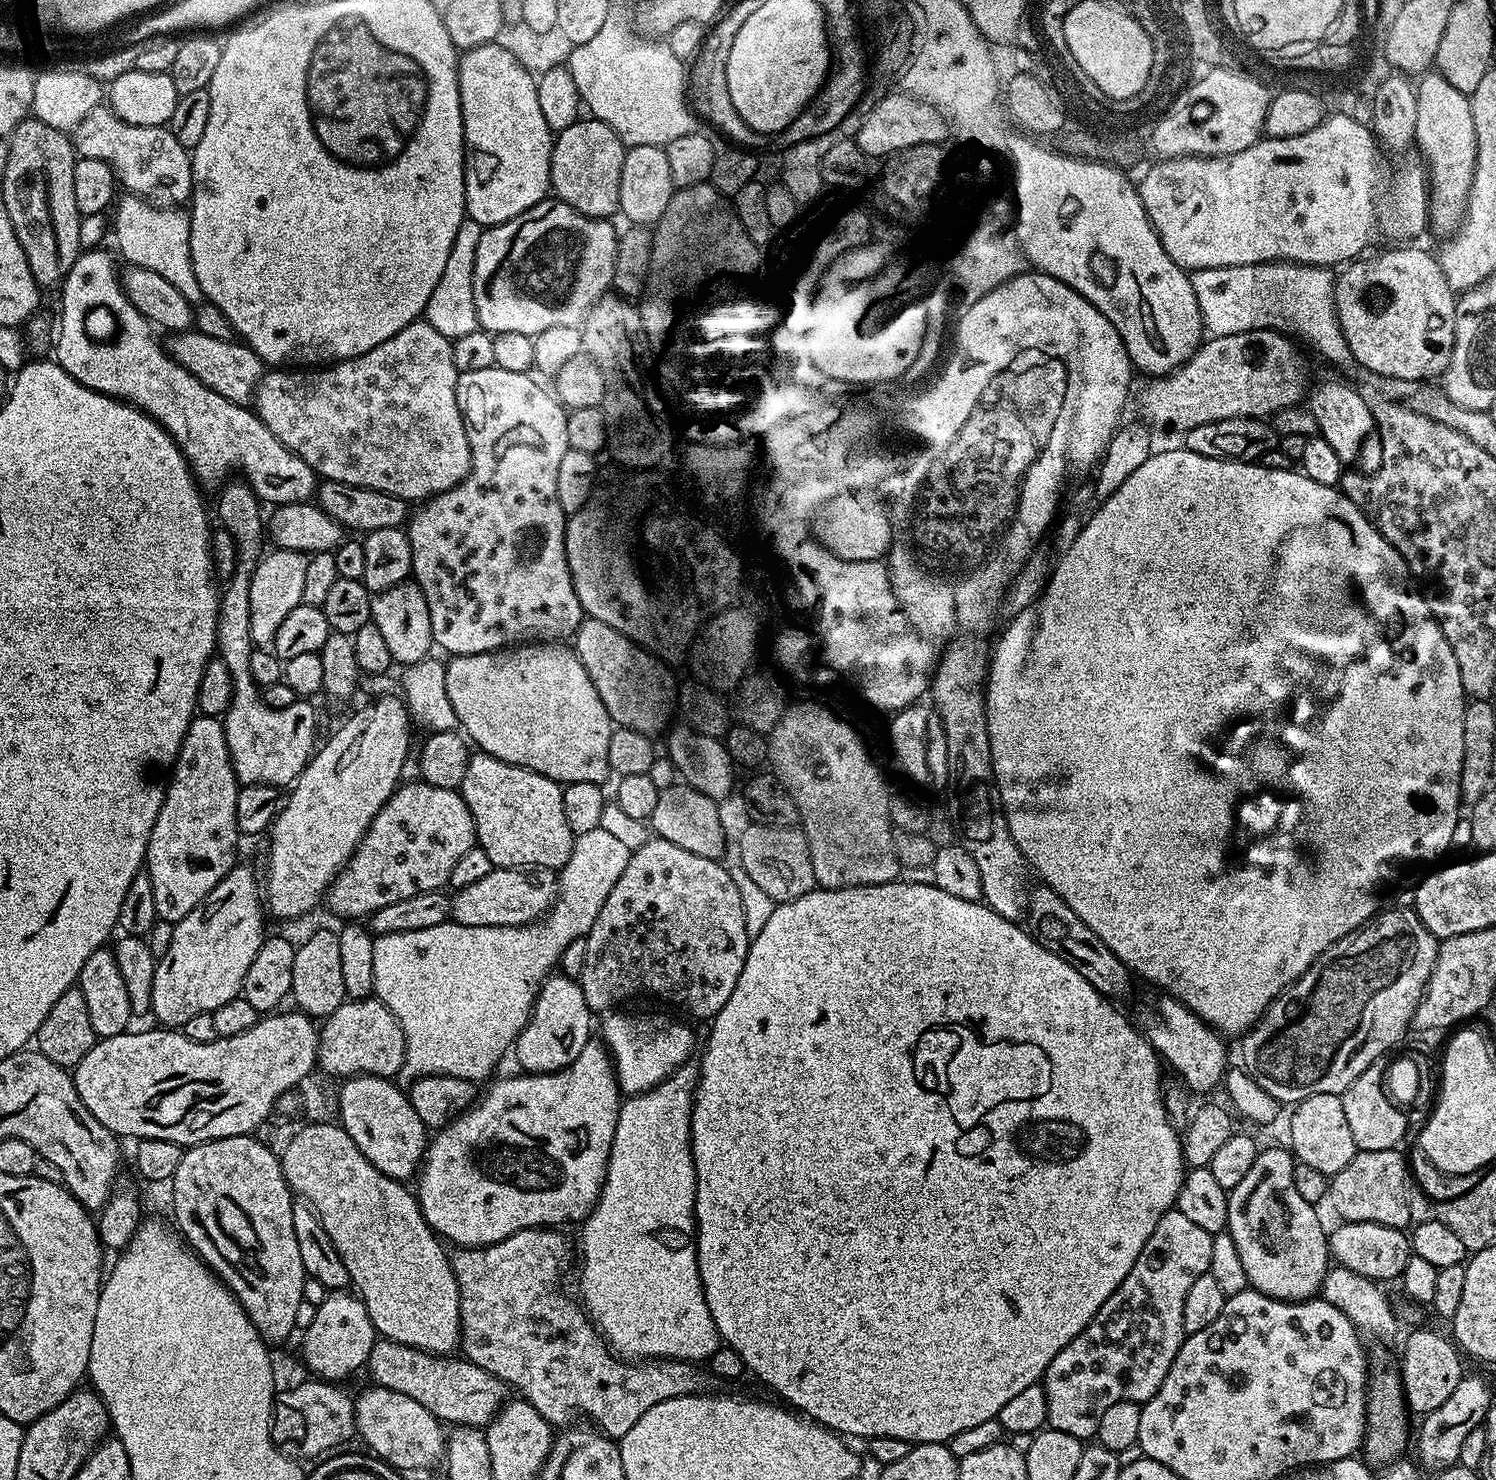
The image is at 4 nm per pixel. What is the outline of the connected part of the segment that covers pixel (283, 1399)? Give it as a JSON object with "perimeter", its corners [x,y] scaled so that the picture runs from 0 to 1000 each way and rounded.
{"perimeter":[[[205,931],[205,932],[206,932],[202,933],[201,935],[197,936],[196,938],[191,939],[191,941],[189,939],[189,940],[188,940],[186,941],[186,949],[186,949],[186,951],[188,949],[188,950],[190,951],[201,951],[201,981],[201,981],[201,982],[200,982],[200,983],[201,984],[211,984],[211,983],[212,983],[211,984],[213,984],[215,982],[219,982],[219,982],[221,982],[223,980],[227,979],[228,977],[230,977],[230,976],[227,977],[227,976],[230,976],[232,974],[233,972],[235,972],[235,970],[237,971],[239,970],[239,967],[238,967],[238,950],[237,950],[236,944],[235,943],[233,944],[232,942],[230,941],[229,939],[227,939],[229,937],[225,936],[224,934],[220,934],[219,932],[215,932],[213,931]]]}

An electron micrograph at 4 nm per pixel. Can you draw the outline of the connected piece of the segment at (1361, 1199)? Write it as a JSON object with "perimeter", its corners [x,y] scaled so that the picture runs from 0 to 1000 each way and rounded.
{"perimeter":[[[929,777],[907,778],[906,781],[893,795],[890,795],[887,810],[896,821],[896,825],[918,826],[930,830],[941,830],[944,827],[943,822],[943,786],[938,778]]]}

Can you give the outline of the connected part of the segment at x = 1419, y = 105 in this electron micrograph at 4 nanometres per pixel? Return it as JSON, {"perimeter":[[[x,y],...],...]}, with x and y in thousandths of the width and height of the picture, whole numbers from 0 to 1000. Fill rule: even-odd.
{"perimeter":[[[955,48],[949,54],[946,57],[945,100],[952,105],[951,110],[955,120],[955,154],[960,156],[963,161],[967,161],[976,152],[984,125],[987,109],[985,80],[983,80],[981,66],[972,61],[972,58],[969,58],[961,49]]]}

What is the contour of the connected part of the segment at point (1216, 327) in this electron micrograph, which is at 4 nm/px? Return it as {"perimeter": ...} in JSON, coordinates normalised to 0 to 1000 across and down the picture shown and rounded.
{"perimeter":[[[853,176],[799,183],[796,184],[796,193],[805,222],[809,228],[846,222],[860,226],[866,224],[876,230],[889,245],[902,250],[906,249],[907,245],[894,218],[892,187],[891,182]]]}

